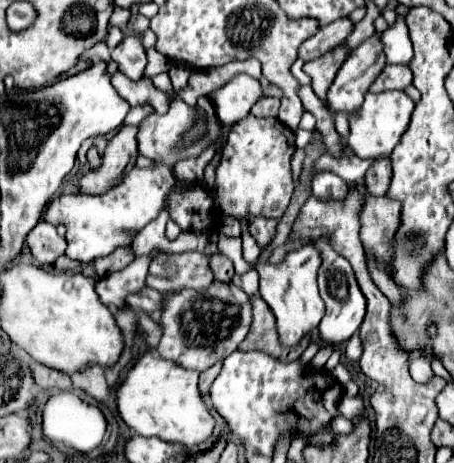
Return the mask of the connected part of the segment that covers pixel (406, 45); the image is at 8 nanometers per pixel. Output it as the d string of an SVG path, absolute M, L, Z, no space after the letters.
M397 17L393 25L389 25L383 33L379 33L379 39L383 43L387 63L407 65L413 58L413 46L403 17Z

